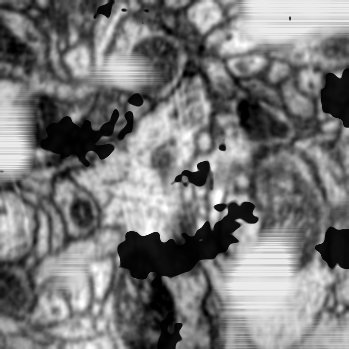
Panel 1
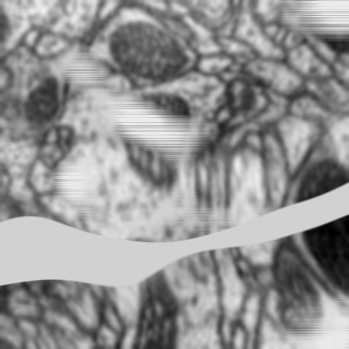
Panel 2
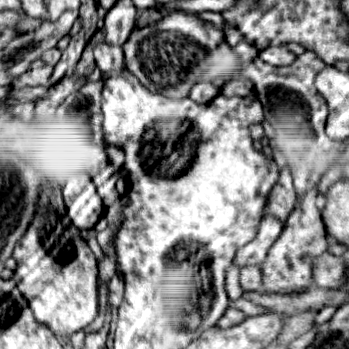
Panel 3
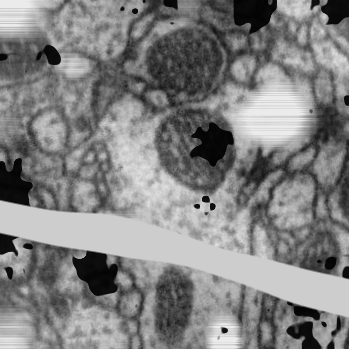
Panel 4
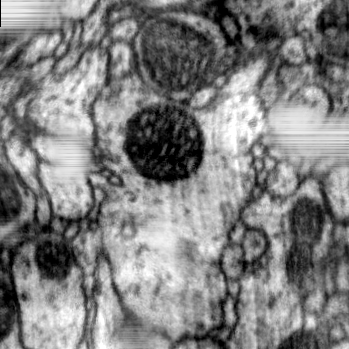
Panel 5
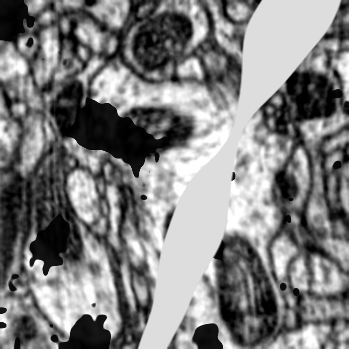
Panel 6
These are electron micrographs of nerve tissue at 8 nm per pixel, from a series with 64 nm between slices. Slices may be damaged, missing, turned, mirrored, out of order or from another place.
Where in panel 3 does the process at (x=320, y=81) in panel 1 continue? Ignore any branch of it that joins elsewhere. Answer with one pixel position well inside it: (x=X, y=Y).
(x=51, y=56)

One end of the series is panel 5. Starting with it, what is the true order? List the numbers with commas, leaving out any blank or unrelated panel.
5, 4, 2, 3, 6, 1

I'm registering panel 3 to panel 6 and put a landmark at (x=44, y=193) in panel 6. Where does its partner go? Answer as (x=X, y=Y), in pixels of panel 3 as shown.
(x=41, y=192)

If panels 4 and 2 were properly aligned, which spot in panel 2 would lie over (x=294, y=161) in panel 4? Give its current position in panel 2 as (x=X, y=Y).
(x=250, y=133)

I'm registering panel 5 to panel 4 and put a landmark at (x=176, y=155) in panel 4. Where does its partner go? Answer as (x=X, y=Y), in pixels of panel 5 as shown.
(x=184, y=152)

